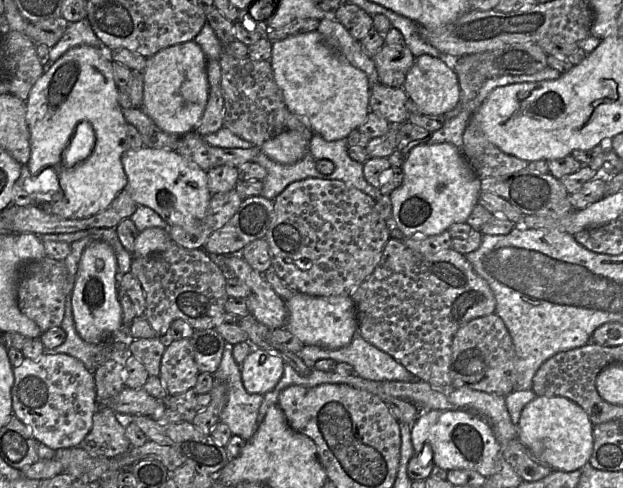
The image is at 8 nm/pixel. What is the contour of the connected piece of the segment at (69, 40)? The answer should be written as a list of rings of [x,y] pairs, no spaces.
[[[86,18],[69,23],[61,39],[53,47],[49,48],[50,59],[44,65],[44,72],[68,50],[82,45],[104,48]]]

